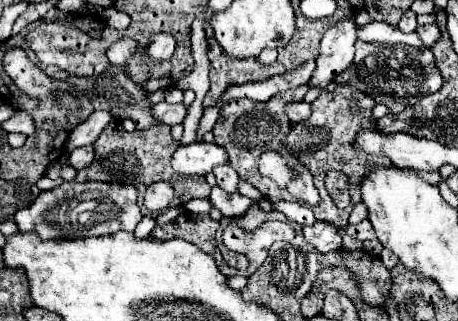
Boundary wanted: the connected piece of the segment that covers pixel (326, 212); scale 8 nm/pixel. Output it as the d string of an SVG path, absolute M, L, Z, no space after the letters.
M338 86L334 92L326 92L326 106L330 108L322 108L322 94L312 102L312 116L304 122L304 124L296 124L292 126L292 130L288 132L288 148L292 152L296 152L296 156L306 162L306 168L312 172L314 176L314 186L320 192L320 202L318 206L314 206L314 214L320 222L330 222L336 228L346 228L348 224L348 210L338 210L326 188L324 188L324 178L328 170L338 170L338 172L350 172L352 180L360 180L362 174L366 170L370 170L370 164L378 164L378 166L390 166L392 162L382 156L382 158L372 158L366 154L360 154L354 150L354 140L358 136L358 132L362 130L376 130L376 118L372 116L372 108L376 106L376 102L366 94L356 90L354 86Z

